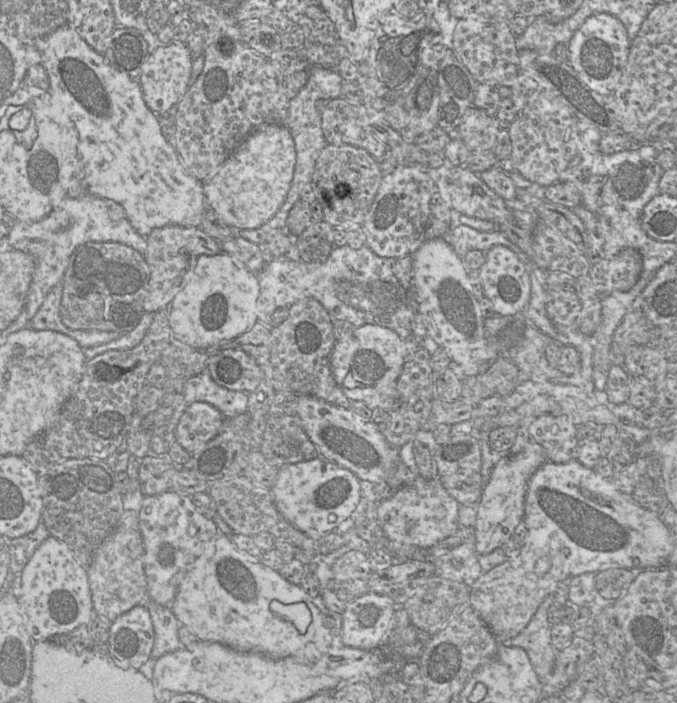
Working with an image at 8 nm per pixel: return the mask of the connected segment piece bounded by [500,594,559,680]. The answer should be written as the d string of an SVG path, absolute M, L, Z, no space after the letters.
M550 594L540 604L529 624L517 636L500 643L508 647L523 648L541 680L552 672L559 652L552 644L552 625L548 621L548 610L552 604Z

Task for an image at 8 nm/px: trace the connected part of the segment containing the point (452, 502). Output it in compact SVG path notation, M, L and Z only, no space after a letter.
M439 477L425 480L411 478L391 498L381 500L377 513L382 529L391 542L419 548L431 548L458 531L460 504L449 494Z

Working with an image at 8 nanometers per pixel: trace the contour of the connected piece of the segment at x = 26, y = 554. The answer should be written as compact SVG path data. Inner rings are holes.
M40 522L36 529L21 537L10 539L7 551L10 556L9 570L11 574L21 574L36 548L50 535L44 522Z

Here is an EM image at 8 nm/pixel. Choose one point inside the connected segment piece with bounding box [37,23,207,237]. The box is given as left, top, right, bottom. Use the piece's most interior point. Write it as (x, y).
(127, 159)

